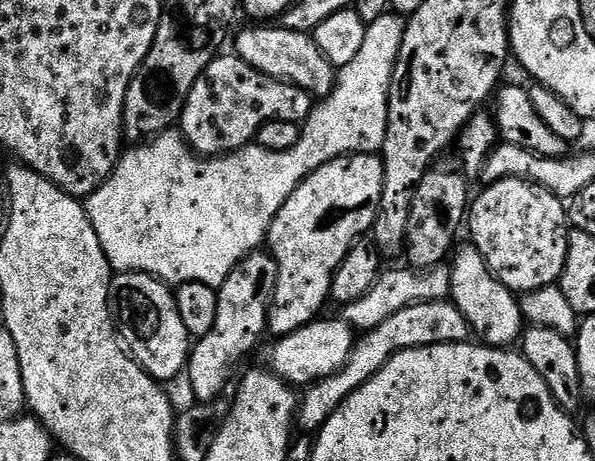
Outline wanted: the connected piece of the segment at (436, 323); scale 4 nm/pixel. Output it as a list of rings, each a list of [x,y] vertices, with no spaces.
[[[448,299],[426,300],[424,303],[410,304],[397,314],[391,315],[382,325],[358,335],[353,341],[353,349],[345,365],[335,374],[315,381],[304,389],[305,397],[299,400],[299,407],[295,417],[296,423],[305,432],[316,434],[321,431],[327,418],[343,406],[343,402],[355,390],[362,388],[365,383],[395,354],[412,348],[426,348],[436,344],[463,344],[470,339],[471,329],[467,318]]]

